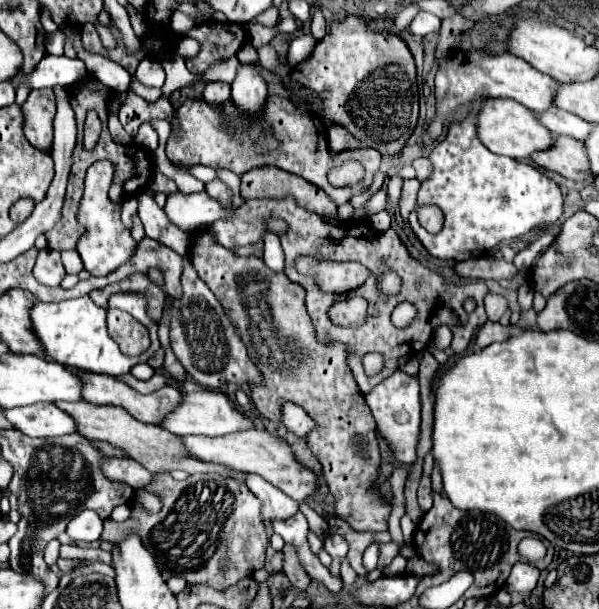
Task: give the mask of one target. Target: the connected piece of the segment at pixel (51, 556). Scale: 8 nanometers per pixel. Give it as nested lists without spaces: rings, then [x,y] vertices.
[[[53,539],[53,541],[49,541],[47,545],[45,545],[45,563],[47,565],[53,565],[57,559],[59,559],[59,541],[57,539]]]

